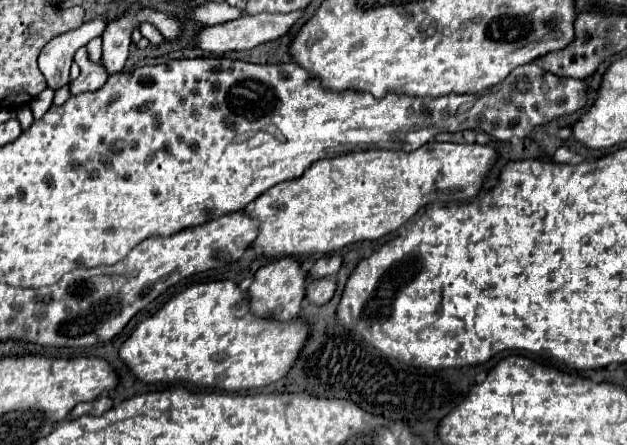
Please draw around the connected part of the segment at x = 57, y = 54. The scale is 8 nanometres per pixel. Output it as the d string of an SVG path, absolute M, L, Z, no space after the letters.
M96 16L94 20L84 22L80 28L70 30L68 34L62 34L44 46L38 58L38 68L44 74L48 88L58 90L70 82L72 54L80 46L86 46L92 38L100 36L106 30L106 22L108 20L104 16Z

